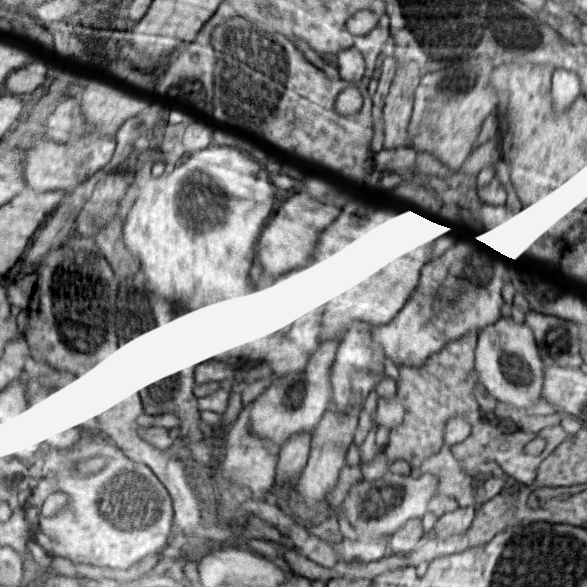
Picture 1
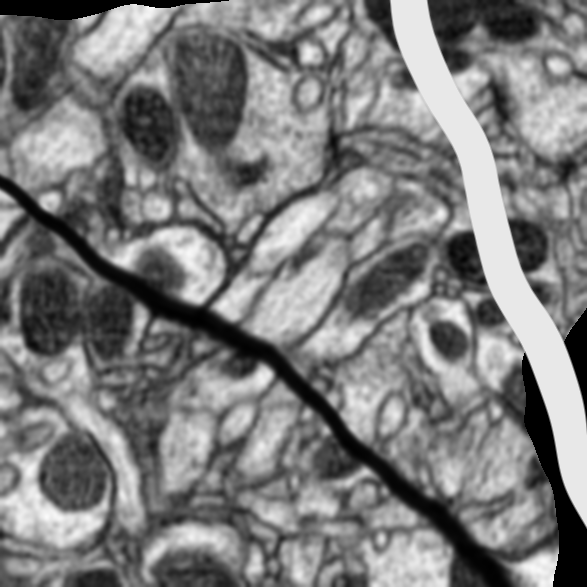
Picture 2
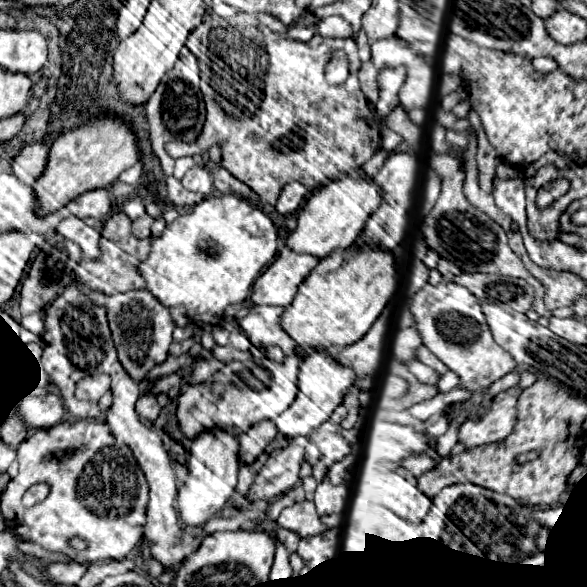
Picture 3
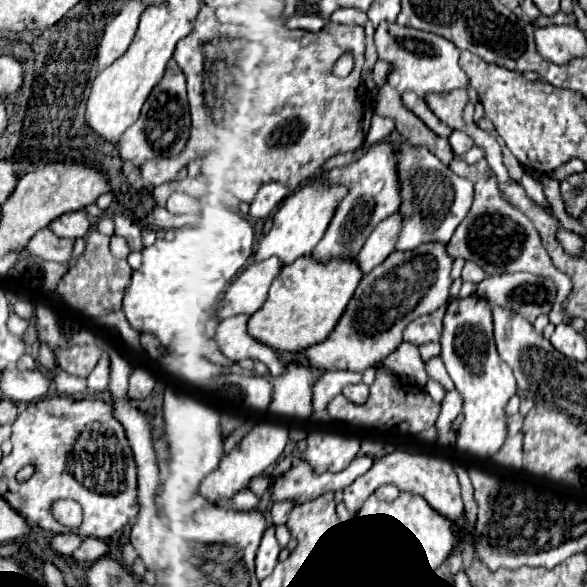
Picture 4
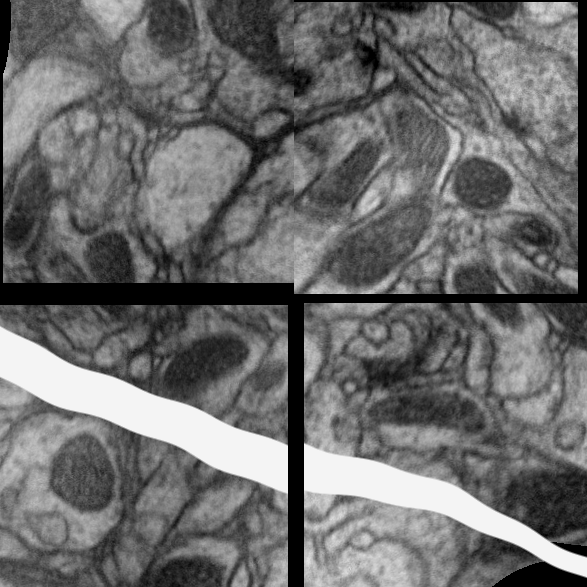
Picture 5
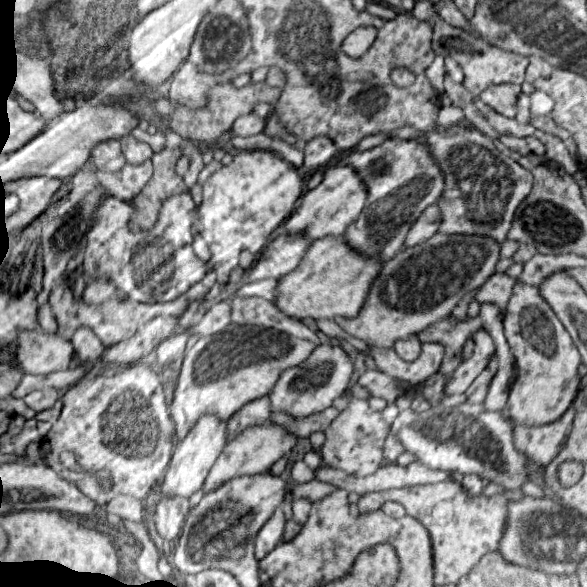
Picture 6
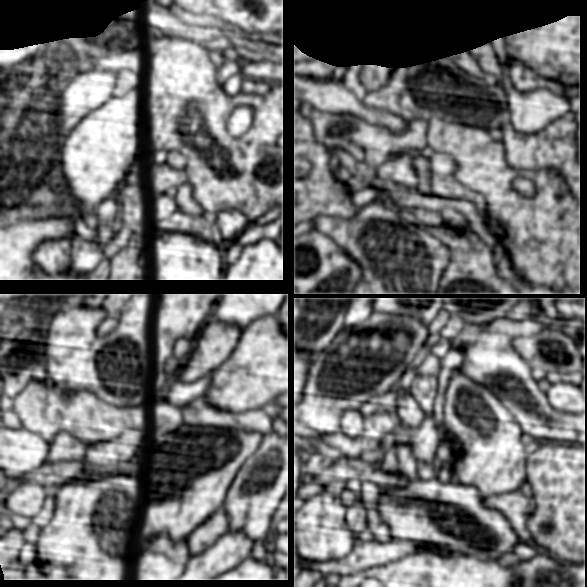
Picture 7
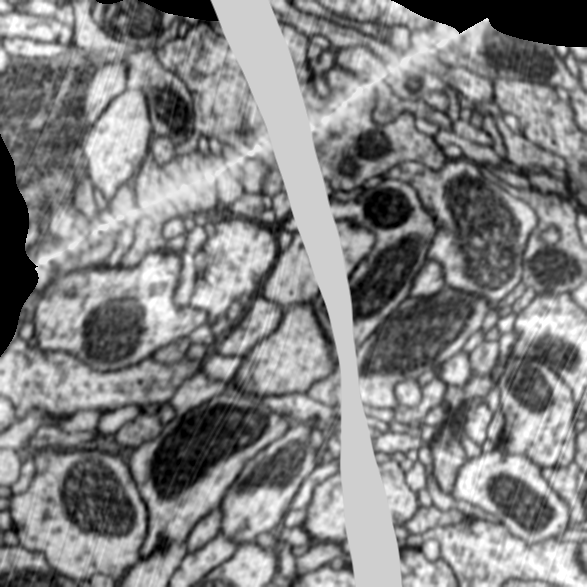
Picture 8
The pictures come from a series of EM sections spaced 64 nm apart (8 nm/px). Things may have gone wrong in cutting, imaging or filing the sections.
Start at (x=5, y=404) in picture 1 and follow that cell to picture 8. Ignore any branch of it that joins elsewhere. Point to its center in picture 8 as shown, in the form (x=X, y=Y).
(x=2, y=468)

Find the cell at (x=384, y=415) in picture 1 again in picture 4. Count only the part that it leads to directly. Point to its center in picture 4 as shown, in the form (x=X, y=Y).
(x=358, y=394)

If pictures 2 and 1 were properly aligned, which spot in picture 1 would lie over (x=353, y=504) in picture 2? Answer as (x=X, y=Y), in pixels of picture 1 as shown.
(x=397, y=541)

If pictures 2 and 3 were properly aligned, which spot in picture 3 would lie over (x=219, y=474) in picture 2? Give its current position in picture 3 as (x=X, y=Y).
(x=246, y=486)

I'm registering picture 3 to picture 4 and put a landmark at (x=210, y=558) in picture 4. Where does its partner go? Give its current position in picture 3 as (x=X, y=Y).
(x=229, y=573)

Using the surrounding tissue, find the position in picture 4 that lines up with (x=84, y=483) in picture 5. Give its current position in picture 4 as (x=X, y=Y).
(x=98, y=467)

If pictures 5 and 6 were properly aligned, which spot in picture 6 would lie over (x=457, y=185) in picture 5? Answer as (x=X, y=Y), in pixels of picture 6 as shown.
(x=528, y=222)

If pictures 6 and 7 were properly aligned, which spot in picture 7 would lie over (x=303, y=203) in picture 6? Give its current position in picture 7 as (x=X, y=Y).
(x=231, y=275)

